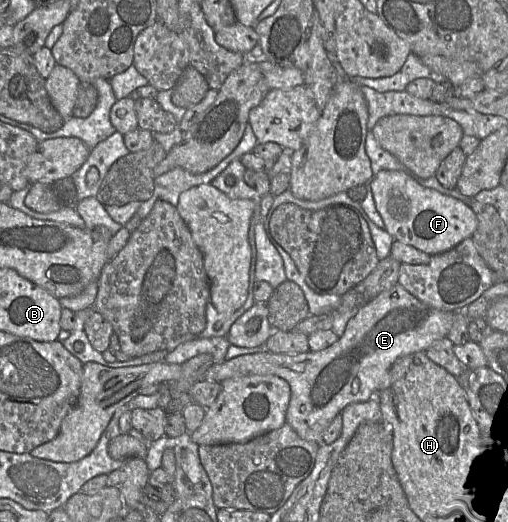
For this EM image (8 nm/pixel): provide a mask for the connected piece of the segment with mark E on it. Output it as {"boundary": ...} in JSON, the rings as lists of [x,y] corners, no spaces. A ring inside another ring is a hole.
{"boundary":[[[396,283],[361,307],[347,323],[343,335],[329,347],[298,354],[260,351],[236,356],[221,363],[212,364],[204,374],[204,379],[221,383],[227,378],[249,375],[275,375],[283,378],[290,386],[286,423],[302,439],[323,443],[322,436],[325,429],[345,406],[375,397],[387,382],[388,372],[397,359],[407,354],[424,352],[434,341],[447,337],[455,319],[456,312],[434,309],[409,293],[401,284]]]}

